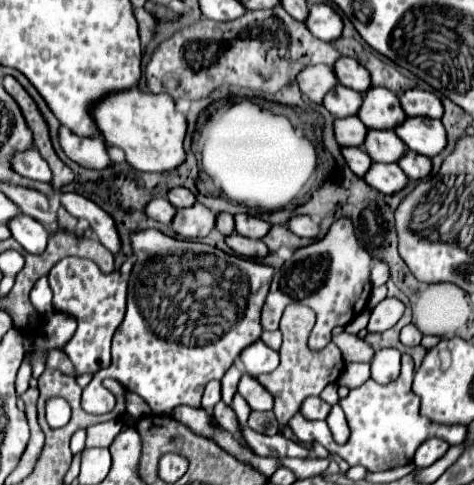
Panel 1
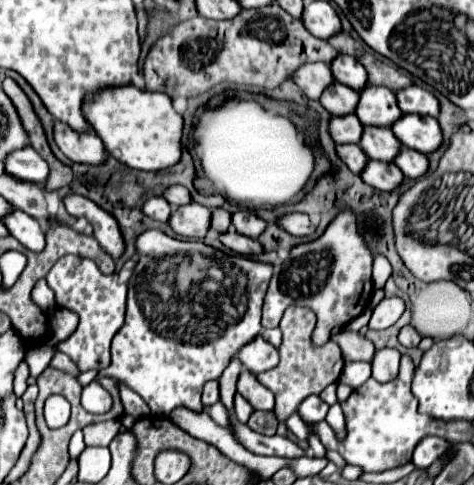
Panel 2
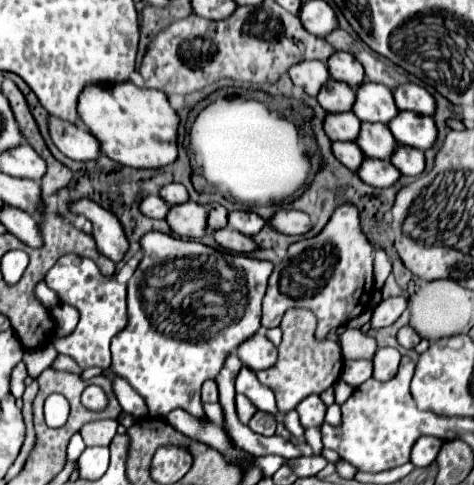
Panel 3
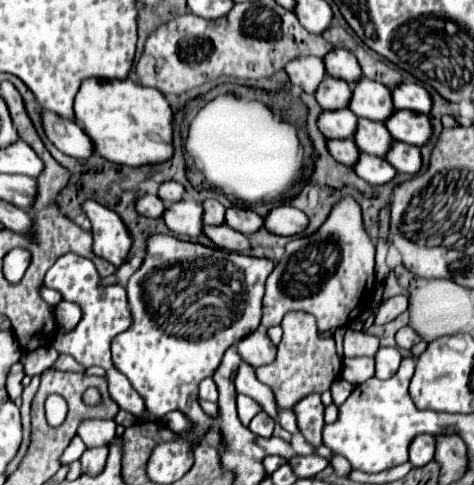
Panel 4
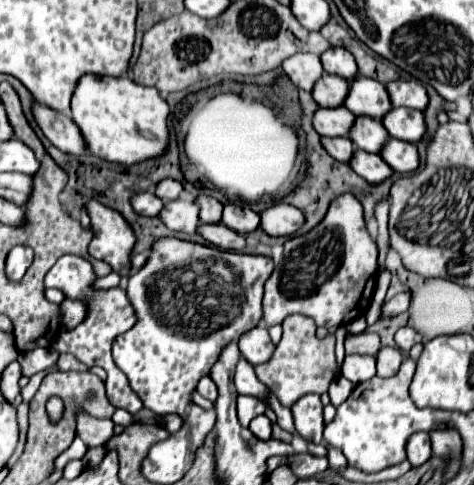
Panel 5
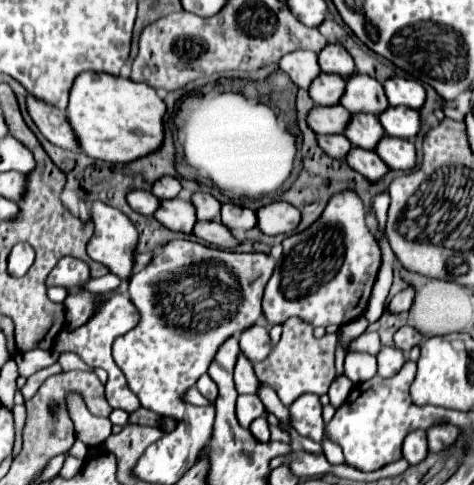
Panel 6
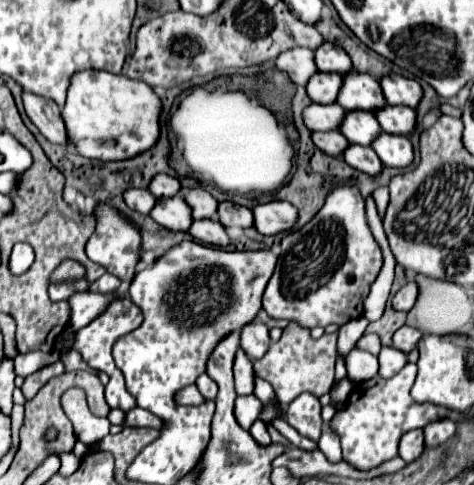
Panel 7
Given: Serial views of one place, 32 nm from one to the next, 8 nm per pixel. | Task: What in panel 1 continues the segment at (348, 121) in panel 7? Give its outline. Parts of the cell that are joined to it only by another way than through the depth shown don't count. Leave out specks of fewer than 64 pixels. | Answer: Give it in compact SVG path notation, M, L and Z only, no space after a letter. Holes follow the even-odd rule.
M370 130L364 138L364 150L374 162L396 162L404 148L404 142L400 142L398 136L394 136L394 130Z

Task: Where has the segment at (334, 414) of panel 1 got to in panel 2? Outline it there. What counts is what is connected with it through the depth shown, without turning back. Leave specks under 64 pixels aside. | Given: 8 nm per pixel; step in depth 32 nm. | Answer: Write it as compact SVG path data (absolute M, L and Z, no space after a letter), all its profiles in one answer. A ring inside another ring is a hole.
M340 404L330 406L330 410L328 410L328 414L326 414L326 422L328 422L338 434L344 434L344 414L342 414Z

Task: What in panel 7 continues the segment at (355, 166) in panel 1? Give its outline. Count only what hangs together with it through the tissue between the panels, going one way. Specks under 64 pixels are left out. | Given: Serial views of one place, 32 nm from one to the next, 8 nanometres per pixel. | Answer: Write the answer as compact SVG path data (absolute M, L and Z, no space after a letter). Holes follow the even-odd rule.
M310 132L312 142L322 150L328 152L330 156L342 156L344 148L348 146L348 140L344 140L344 136L340 136L340 132Z

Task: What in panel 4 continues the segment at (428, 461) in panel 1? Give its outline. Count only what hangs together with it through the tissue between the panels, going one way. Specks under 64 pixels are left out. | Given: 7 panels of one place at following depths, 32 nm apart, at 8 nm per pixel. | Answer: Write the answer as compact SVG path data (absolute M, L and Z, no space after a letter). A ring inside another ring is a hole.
M418 434L408 448L408 456L414 466L428 464L428 460L434 460L434 438L430 434Z

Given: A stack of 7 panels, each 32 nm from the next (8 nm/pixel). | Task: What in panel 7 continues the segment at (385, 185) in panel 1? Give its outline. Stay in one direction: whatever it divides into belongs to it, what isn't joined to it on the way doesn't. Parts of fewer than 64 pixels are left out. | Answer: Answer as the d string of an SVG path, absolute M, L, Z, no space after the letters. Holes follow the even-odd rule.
M348 144L348 148L344 150L342 158L354 166L360 172L368 172L370 176L374 176L376 172L380 172L382 164L380 158L376 156L376 152L372 152L372 148L368 146L360 146L360 144Z

